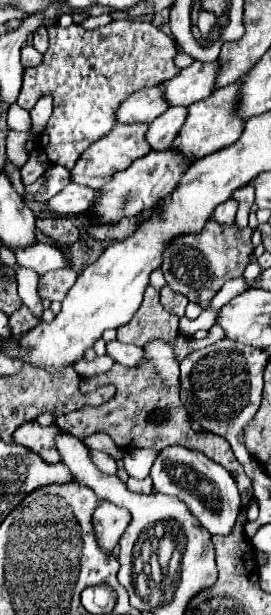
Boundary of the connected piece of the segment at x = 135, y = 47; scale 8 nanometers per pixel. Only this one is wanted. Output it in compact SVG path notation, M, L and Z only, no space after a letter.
M114 20L108 26L90 31L74 23L68 28L55 25L47 28L47 31L50 48L44 54L40 66L24 70L24 86L18 98L18 106L32 110L42 96L54 98L54 112L38 136L38 148L48 156L50 164L62 164L70 170L70 166L74 166L78 160L78 154L82 154L82 150L86 150L94 138L102 138L102 134L108 134L114 128L114 110L122 98L128 98L142 88L158 86L166 78L178 74L178 68L172 62L176 46L172 38L168 38L162 30L154 28L150 22L140 20Z

